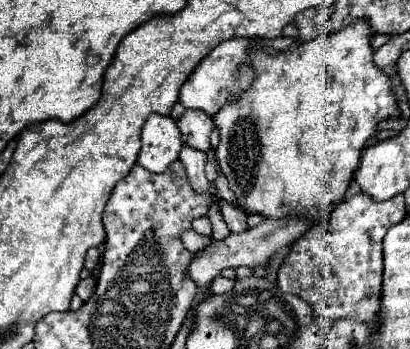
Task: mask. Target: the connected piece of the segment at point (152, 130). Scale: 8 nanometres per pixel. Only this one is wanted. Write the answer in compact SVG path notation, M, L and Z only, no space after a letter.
M150 115L142 127L142 147L138 163L152 173L164 173L178 159L182 137L176 121L168 115Z

